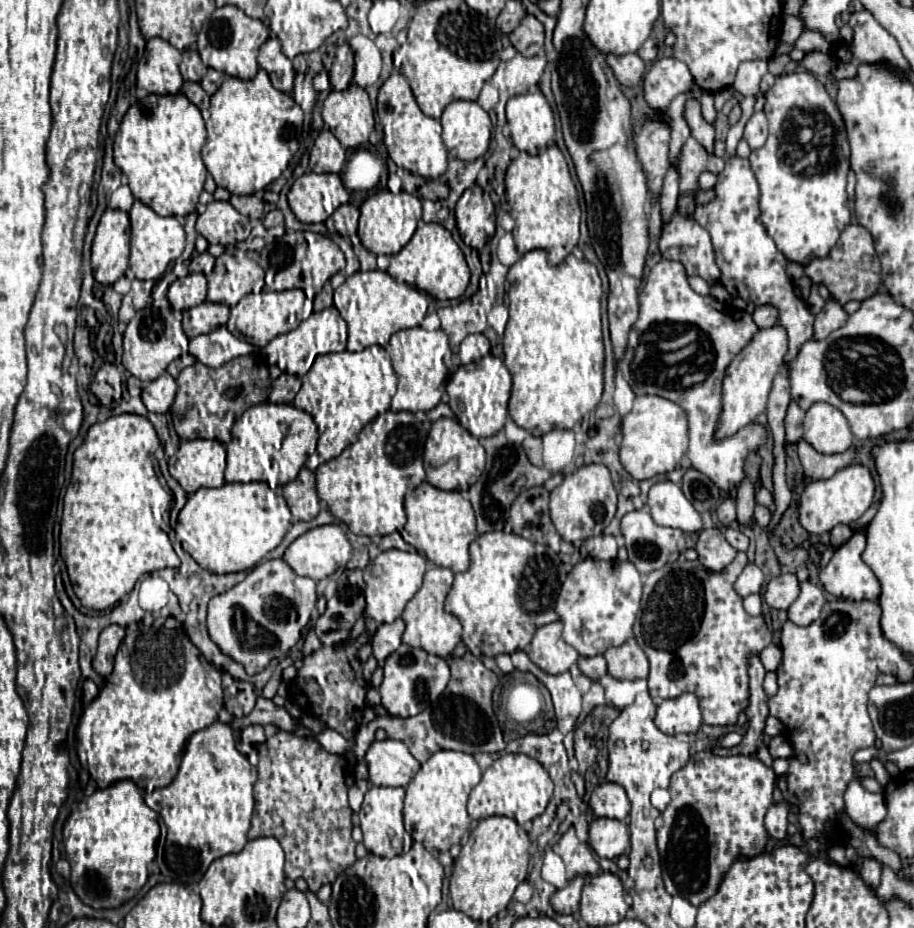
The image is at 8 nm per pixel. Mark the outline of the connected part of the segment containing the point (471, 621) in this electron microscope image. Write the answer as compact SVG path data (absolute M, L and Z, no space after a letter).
M492 531L476 537L470 545L470 567L468 571L454 577L454 585L446 597L446 611L460 619L464 629L462 641L476 657L496 657L500 653L514 653L518 649L524 649L532 641L532 635L538 627L558 621L558 615L554 611L560 581L558 569L562 563L558 553L554 553L548 545L534 543L512 532Z

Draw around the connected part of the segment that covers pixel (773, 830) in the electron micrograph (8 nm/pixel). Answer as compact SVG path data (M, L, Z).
M778 803L772 805L766 813L766 833L770 833L770 839L776 841L784 841L786 839L786 827L788 827L788 803Z

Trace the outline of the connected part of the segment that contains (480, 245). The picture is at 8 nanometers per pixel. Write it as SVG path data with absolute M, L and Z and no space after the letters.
M480 187L466 189L456 205L456 227L466 245L482 251L494 237L496 213L490 195Z

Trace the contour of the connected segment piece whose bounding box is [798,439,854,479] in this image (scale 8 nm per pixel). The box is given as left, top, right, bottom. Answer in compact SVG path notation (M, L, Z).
M798 441L798 457L804 467L804 475L810 479L828 479L836 471L844 469L854 459L854 447L850 447L846 453L838 455L824 455L818 453L808 441Z

